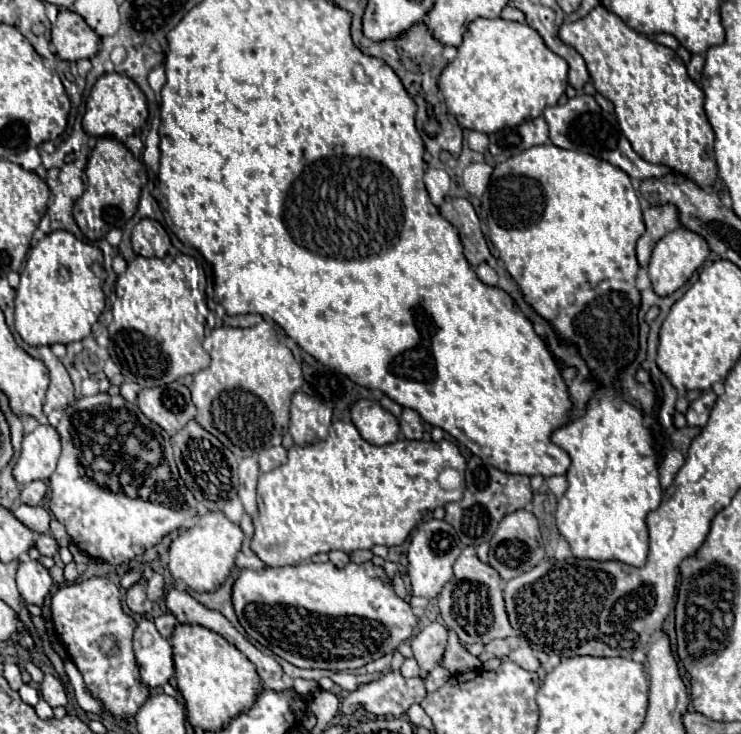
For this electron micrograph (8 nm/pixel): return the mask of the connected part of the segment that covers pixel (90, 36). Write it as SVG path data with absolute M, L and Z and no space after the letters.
M62 9L58 13L56 23L52 25L52 43L56 45L56 53L60 59L64 61L80 61L80 59L90 59L98 53L98 45L100 45L100 37L96 35L96 31L92 31L88 27L88 23L74 11Z

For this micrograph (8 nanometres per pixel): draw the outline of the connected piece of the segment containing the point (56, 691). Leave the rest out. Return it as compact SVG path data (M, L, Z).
M46 674L40 686L42 697L50 707L66 706L68 699L62 682L51 674Z

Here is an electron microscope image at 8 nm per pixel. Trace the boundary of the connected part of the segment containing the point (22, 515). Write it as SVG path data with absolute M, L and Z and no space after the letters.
M23 504L14 510L13 514L28 529L32 529L36 533L48 533L50 531L50 527L48 527L50 515L42 507L30 507L30 505Z

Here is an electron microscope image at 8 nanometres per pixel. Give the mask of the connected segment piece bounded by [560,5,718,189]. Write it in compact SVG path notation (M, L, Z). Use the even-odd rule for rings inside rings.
M596 7L586 19L580 19L570 25L560 27L560 39L574 47L586 61L590 79L600 95L604 95L614 105L614 113L618 117L618 125L622 133L632 143L634 151L648 163L666 165L686 177L692 177L702 189L708 189L716 183L716 157L714 157L714 131L704 113L704 93L702 89L688 77L686 67L680 63L678 55L636 33L630 29L618 15L610 13L606 7Z

